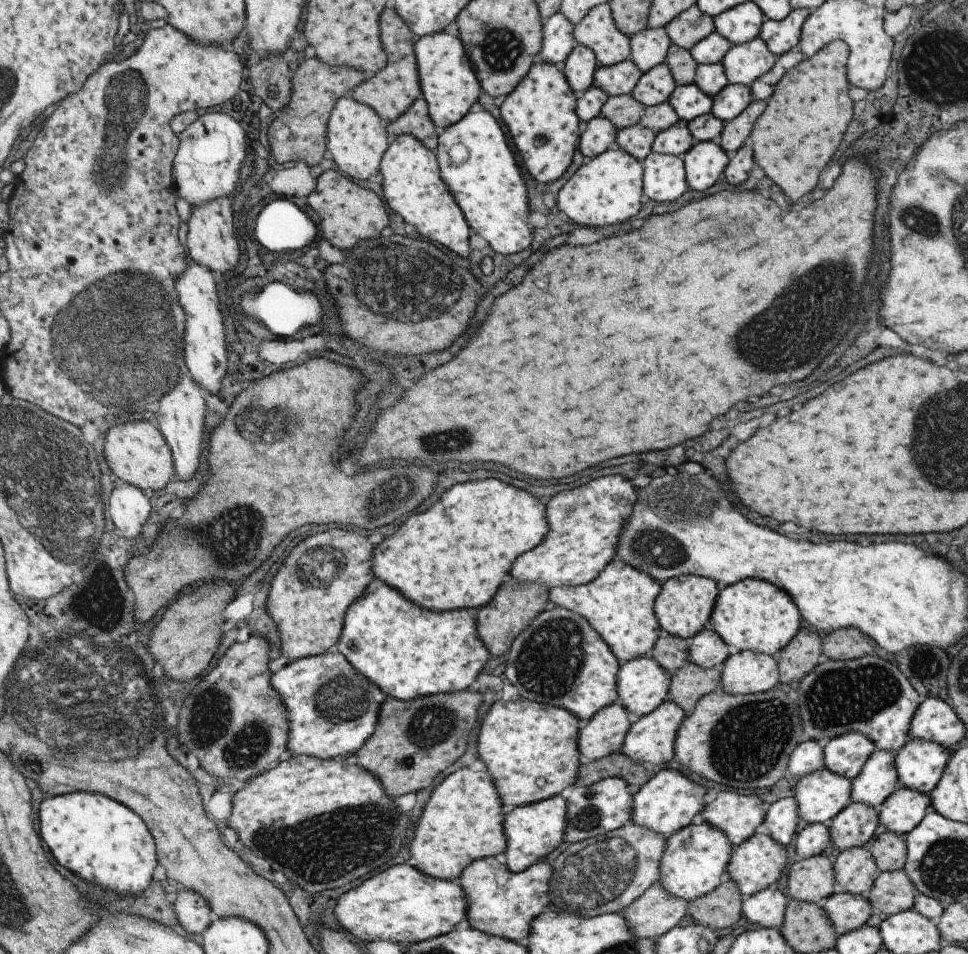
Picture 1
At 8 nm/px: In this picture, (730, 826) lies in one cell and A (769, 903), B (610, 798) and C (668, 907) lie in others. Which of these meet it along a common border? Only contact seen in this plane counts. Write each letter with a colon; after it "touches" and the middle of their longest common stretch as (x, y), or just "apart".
A: apart
B: apart
C: apart

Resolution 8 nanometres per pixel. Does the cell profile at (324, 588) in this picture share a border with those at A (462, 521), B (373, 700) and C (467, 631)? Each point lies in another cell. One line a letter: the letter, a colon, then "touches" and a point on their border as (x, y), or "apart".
A: touches (370, 563)
B: touches (313, 654)
C: touches (346, 609)

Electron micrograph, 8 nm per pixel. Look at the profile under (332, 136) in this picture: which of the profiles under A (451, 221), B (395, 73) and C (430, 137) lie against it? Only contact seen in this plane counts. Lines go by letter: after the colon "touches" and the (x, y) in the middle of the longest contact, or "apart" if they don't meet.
A: touches (382, 155)
B: touches (369, 106)
C: touches (386, 132)

